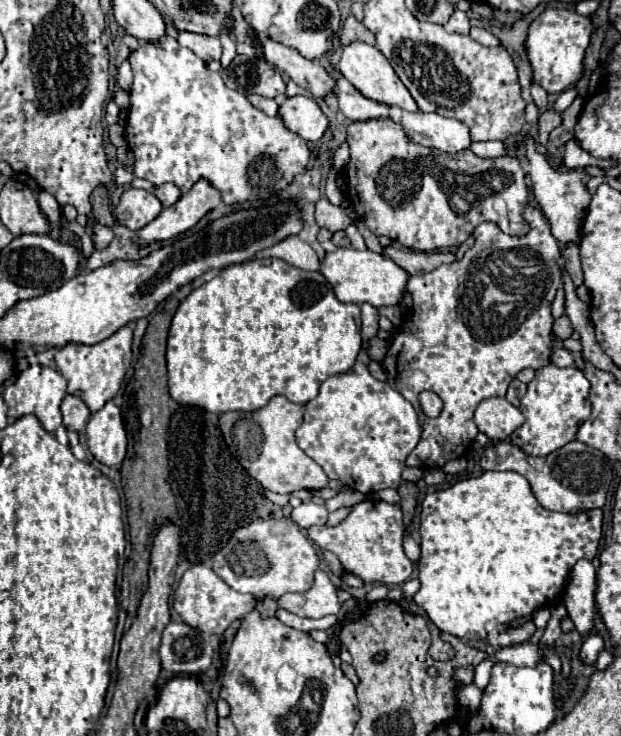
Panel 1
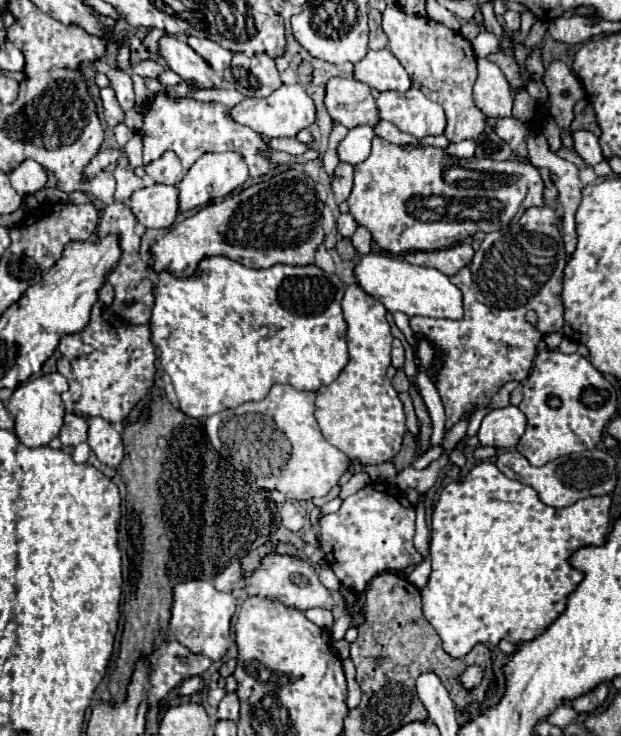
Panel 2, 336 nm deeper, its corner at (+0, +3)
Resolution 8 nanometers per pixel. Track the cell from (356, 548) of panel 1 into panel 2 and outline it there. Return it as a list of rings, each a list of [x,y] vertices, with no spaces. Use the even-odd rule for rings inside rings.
[[[369,483],[347,497],[337,513],[321,519],[319,545],[337,579],[353,593],[361,593],[373,577],[385,571],[403,571],[421,561],[413,547],[413,535],[415,509],[407,497],[389,483]]]

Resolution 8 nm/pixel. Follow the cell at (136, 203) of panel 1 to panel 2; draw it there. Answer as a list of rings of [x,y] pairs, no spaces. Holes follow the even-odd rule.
[[[151,185],[131,195],[129,207],[147,229],[167,229],[177,217],[177,189],[173,185]]]

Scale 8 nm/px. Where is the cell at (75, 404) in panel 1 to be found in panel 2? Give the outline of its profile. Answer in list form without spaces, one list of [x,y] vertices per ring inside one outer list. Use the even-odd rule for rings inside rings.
[[[65,413],[65,421],[61,427],[61,443],[63,445],[79,445],[83,441],[87,441],[87,419],[75,413]]]

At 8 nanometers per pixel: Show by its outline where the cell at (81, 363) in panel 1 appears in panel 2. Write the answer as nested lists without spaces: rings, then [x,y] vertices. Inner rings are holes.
[[[97,301],[91,309],[91,321],[85,325],[83,331],[75,335],[65,335],[59,341],[59,353],[61,359],[57,361],[57,371],[67,377],[69,391],[63,393],[63,403],[69,413],[81,415],[81,417],[95,417],[101,415],[103,419],[109,419],[111,423],[123,421],[133,405],[149,391],[155,375],[155,351],[151,343],[151,329],[149,325],[133,325],[125,323],[119,315],[115,315],[111,309],[107,309],[101,301]]]

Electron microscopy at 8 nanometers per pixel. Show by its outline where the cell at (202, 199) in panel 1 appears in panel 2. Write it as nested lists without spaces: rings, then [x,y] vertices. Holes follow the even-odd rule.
[[[227,151],[227,153],[205,153],[201,155],[193,167],[185,173],[185,177],[181,179],[181,183],[177,185],[179,189],[179,211],[191,211],[199,205],[207,205],[209,201],[213,201],[213,193],[211,187],[217,187],[217,199],[229,195],[231,191],[239,189],[245,181],[247,181],[249,173],[245,167],[245,161],[241,159],[241,155]]]

